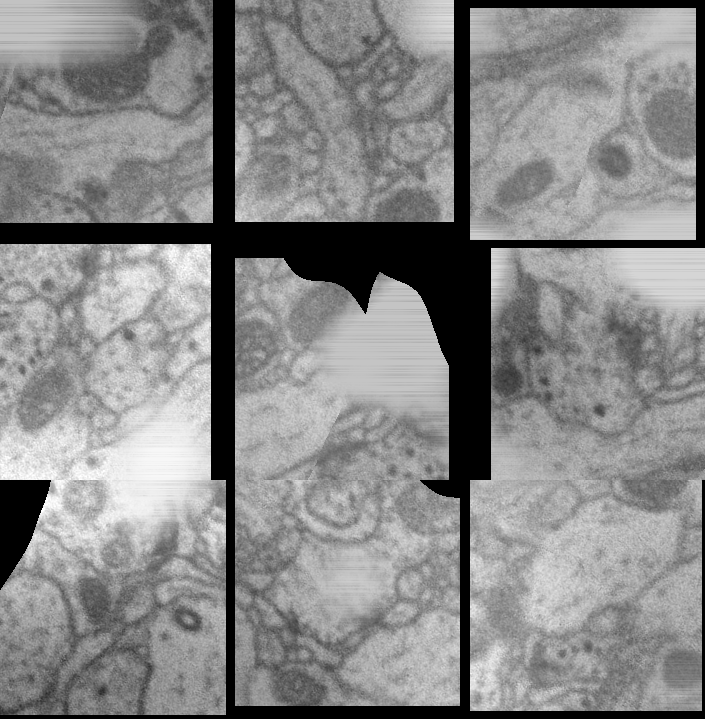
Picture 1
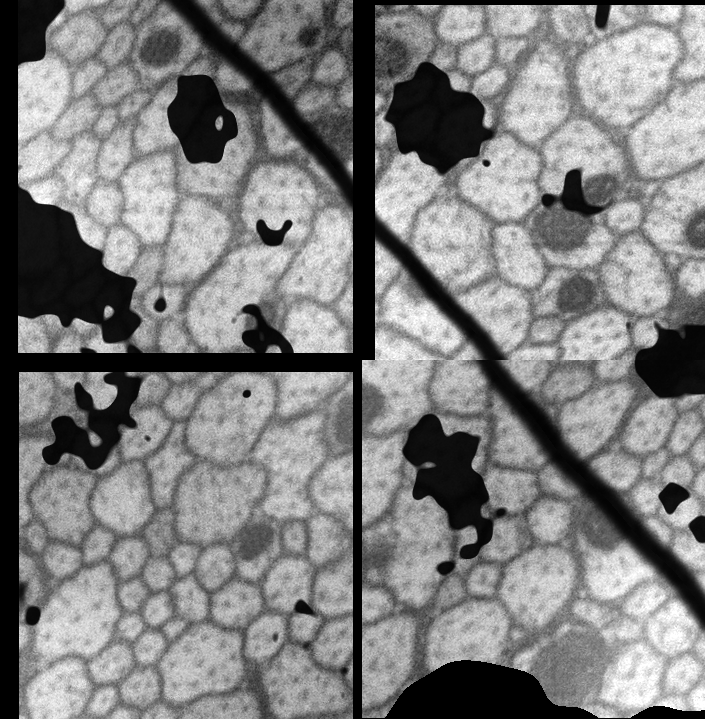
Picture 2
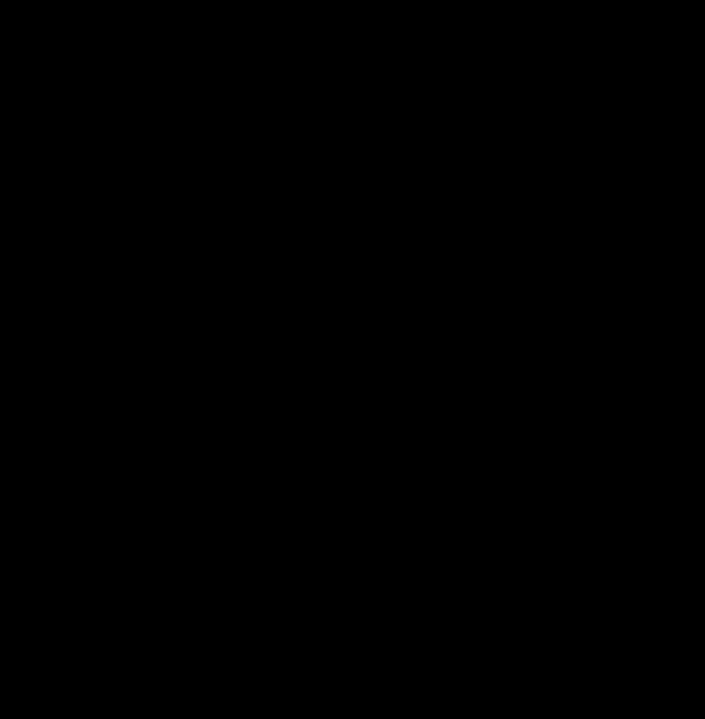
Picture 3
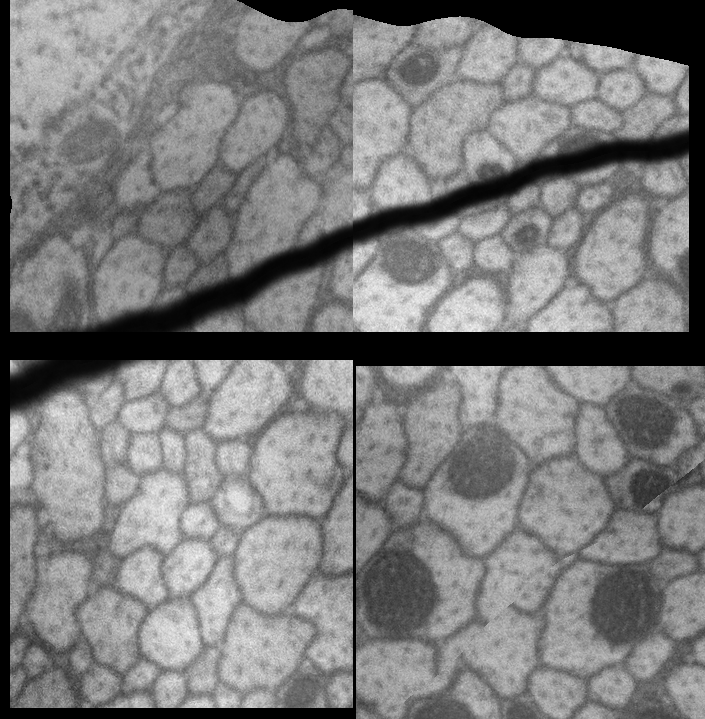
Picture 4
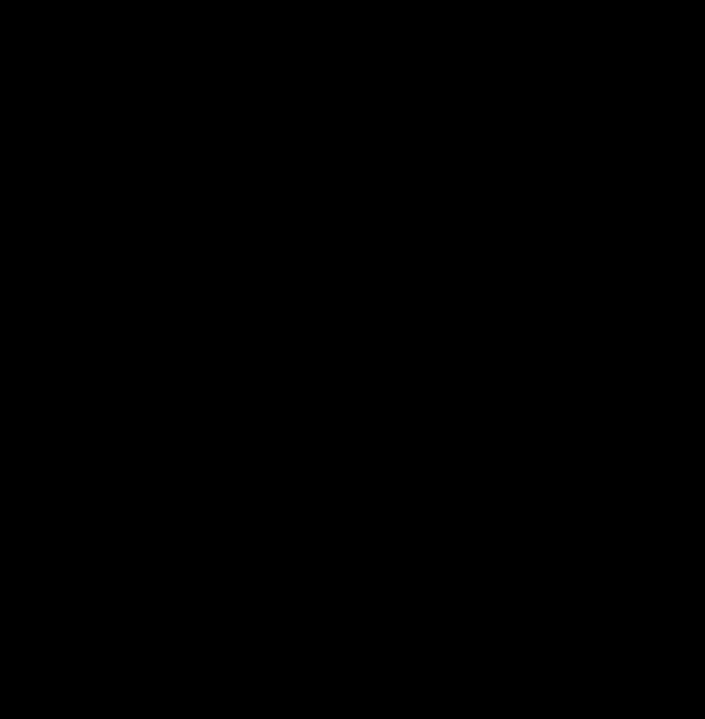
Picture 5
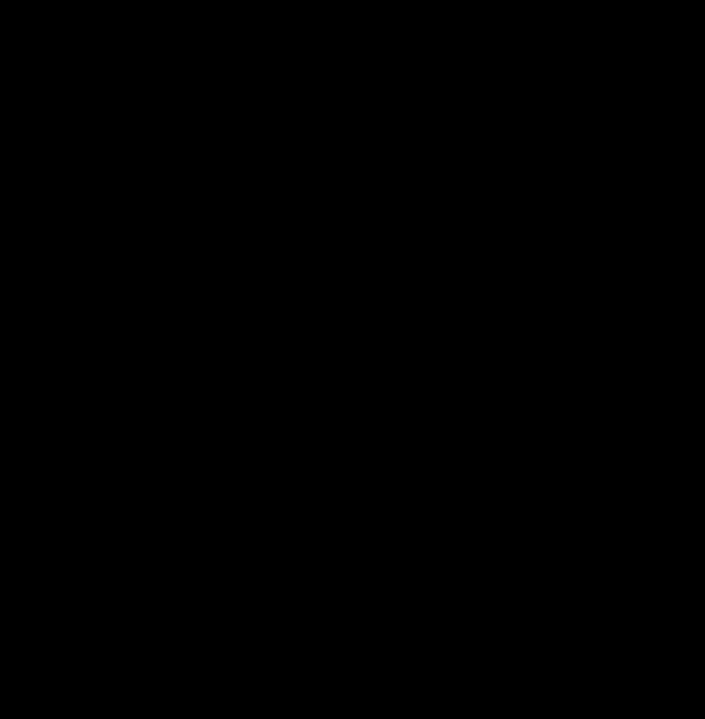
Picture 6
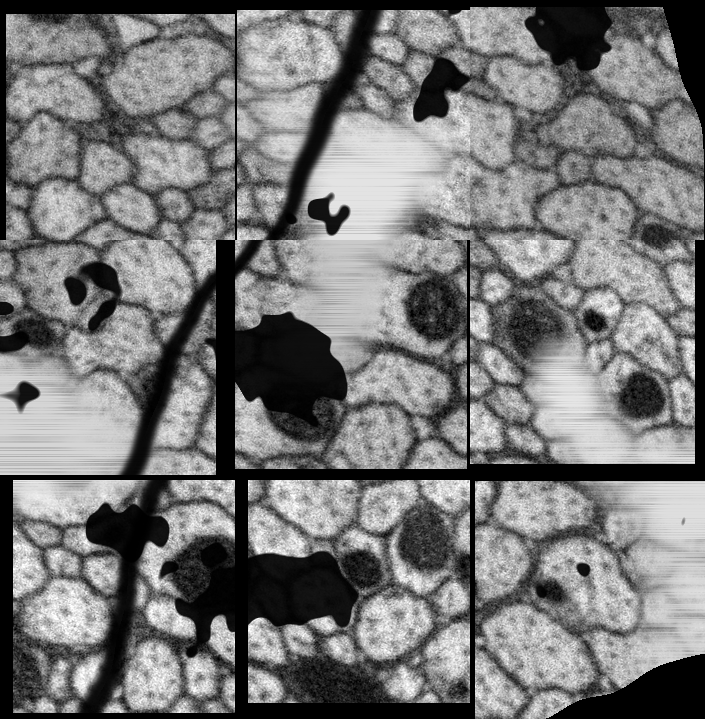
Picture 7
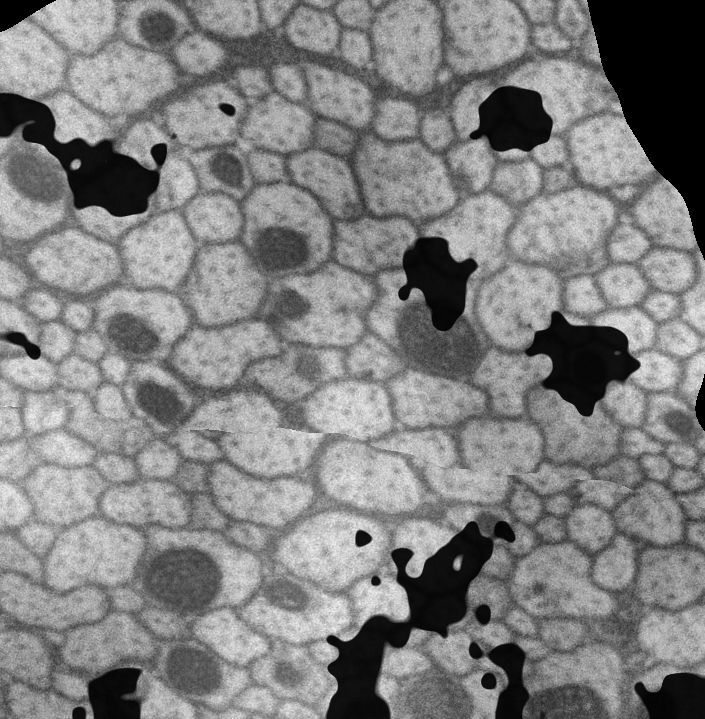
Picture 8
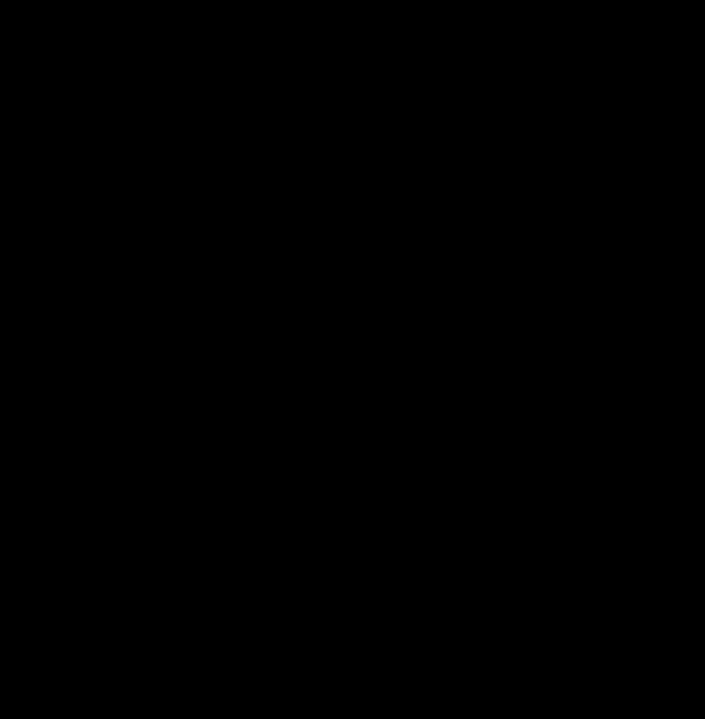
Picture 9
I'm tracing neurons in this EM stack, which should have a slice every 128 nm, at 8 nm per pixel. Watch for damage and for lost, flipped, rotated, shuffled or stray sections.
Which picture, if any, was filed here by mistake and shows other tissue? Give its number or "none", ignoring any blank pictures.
1

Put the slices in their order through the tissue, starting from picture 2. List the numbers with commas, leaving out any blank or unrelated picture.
2, 7, 4, 8

